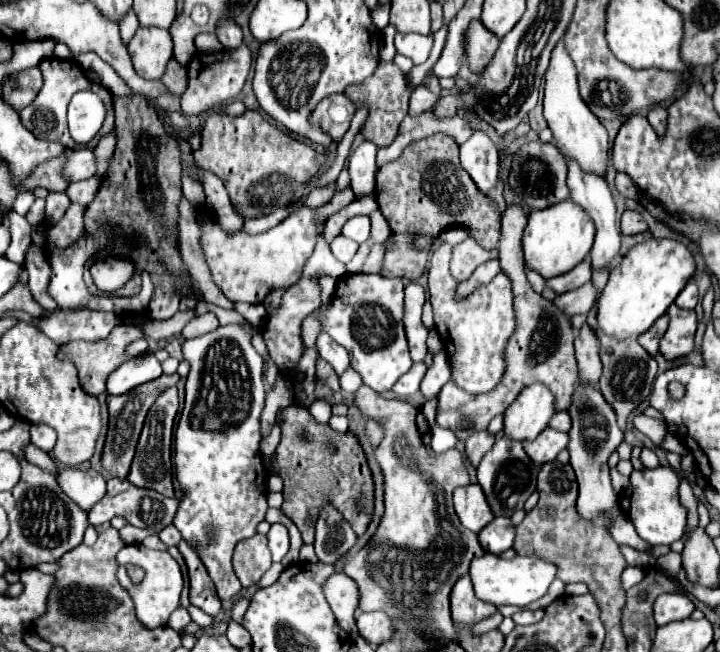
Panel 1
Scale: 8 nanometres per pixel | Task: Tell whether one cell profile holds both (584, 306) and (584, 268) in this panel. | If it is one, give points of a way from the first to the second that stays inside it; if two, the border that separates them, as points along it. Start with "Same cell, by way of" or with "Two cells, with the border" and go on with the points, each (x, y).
Two cells, with the border (556, 296), (561, 295), (562, 293), (567, 293), (568, 291), (579, 289), (580, 287), (582, 287), (582, 285), (587, 284), (587, 282), (591, 280)

